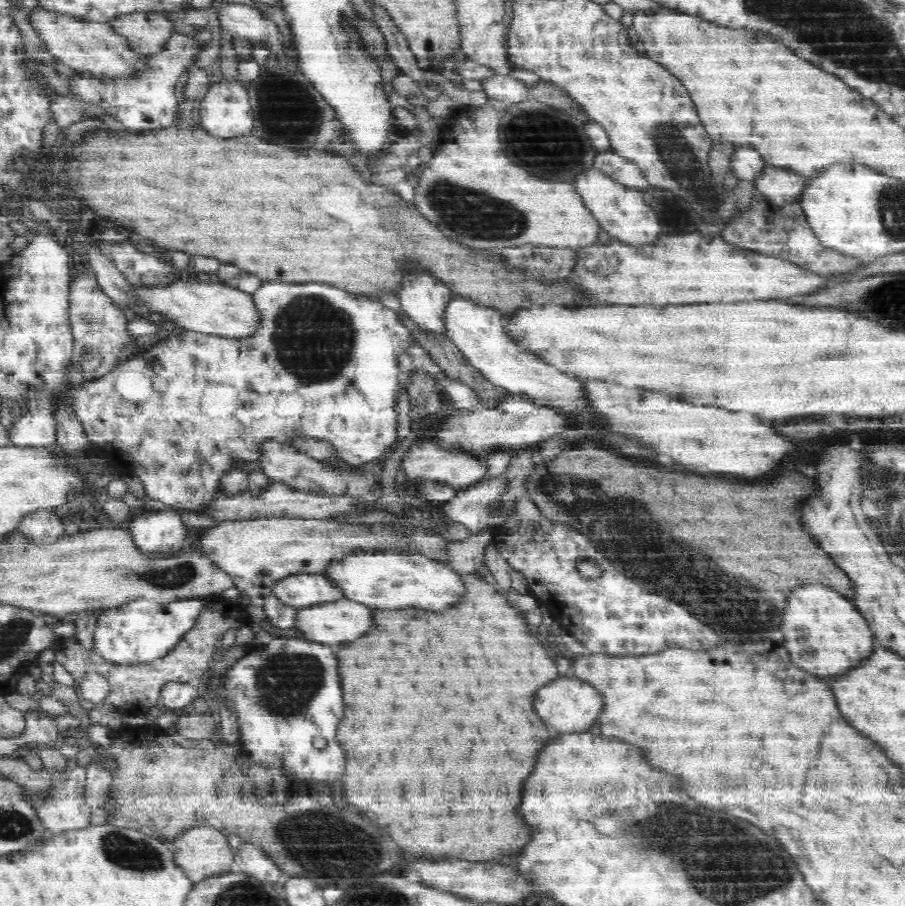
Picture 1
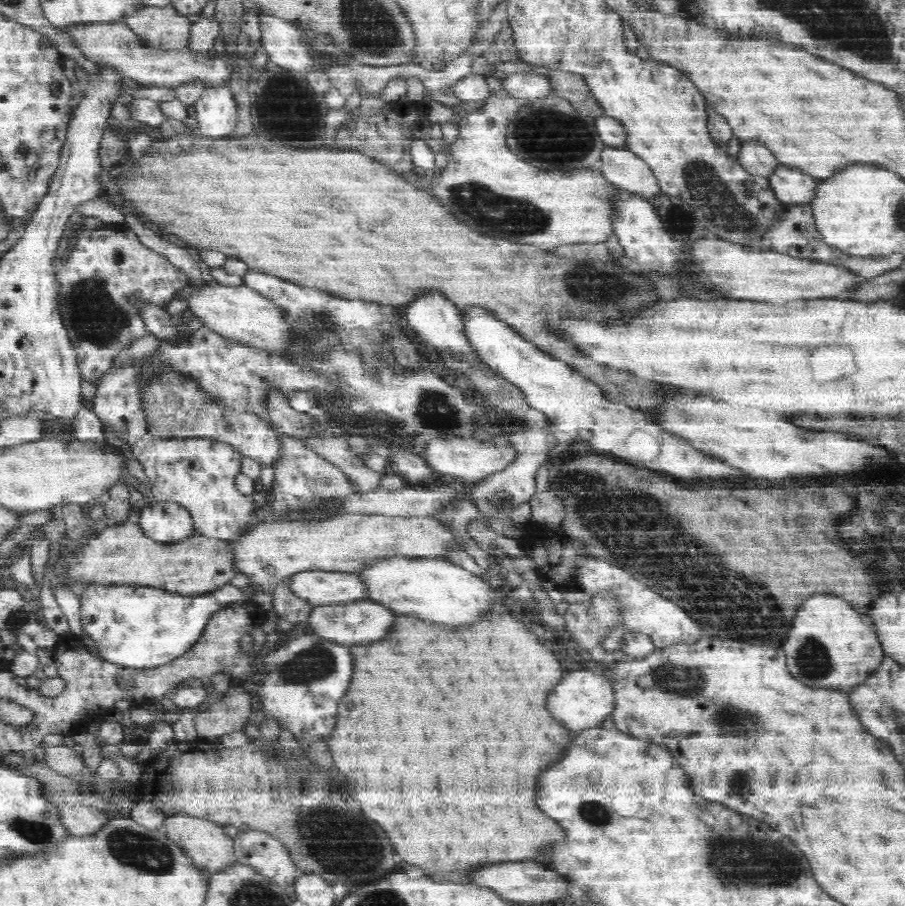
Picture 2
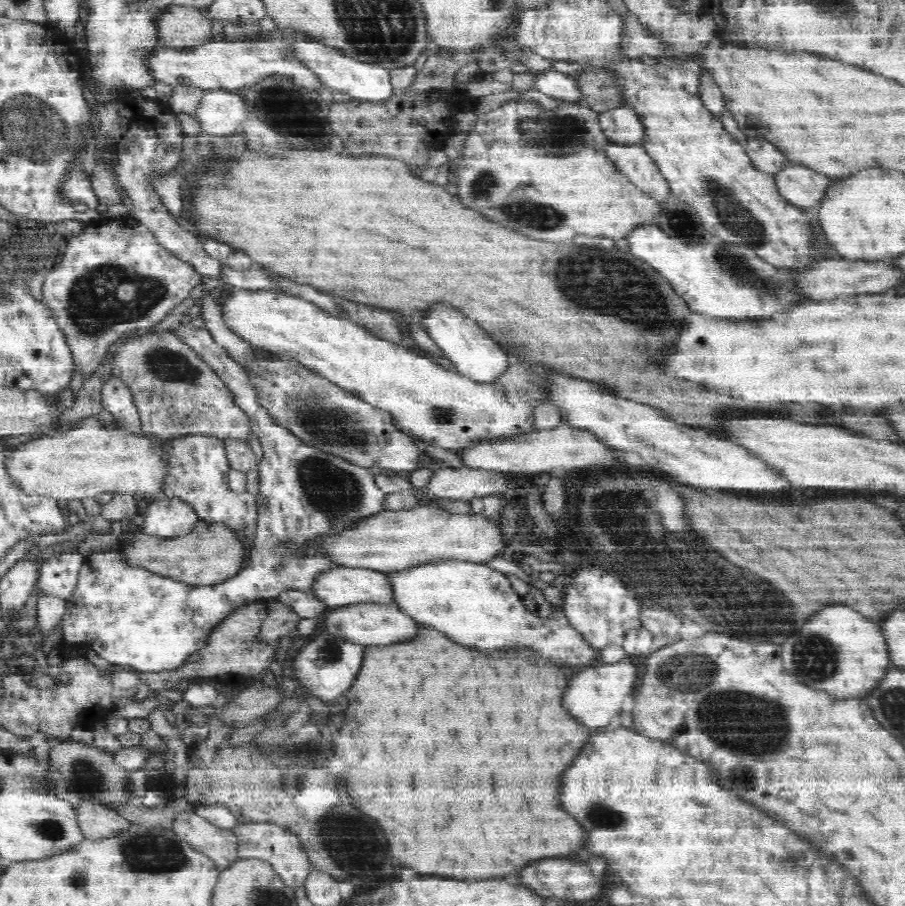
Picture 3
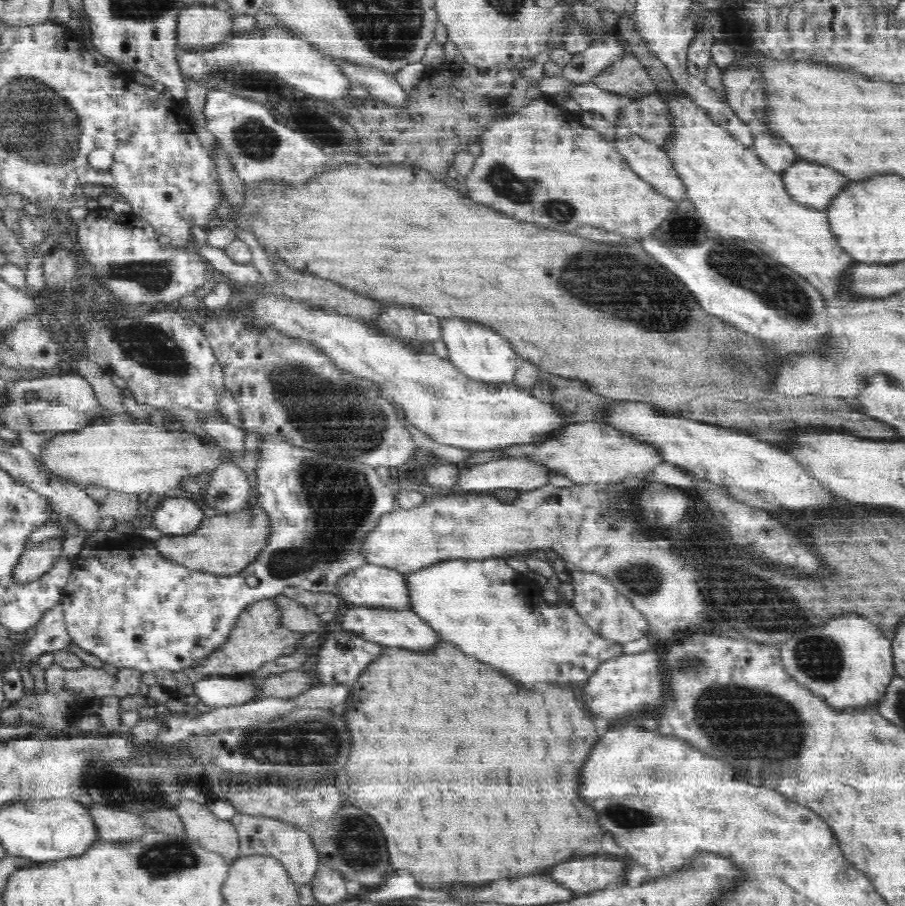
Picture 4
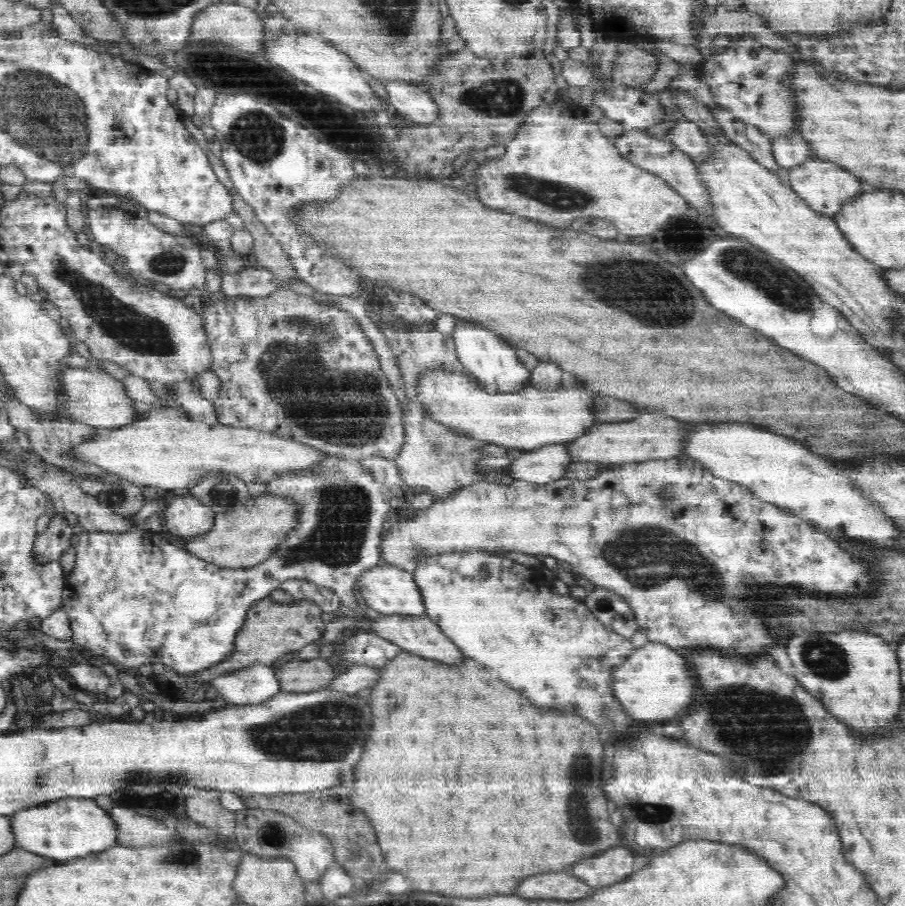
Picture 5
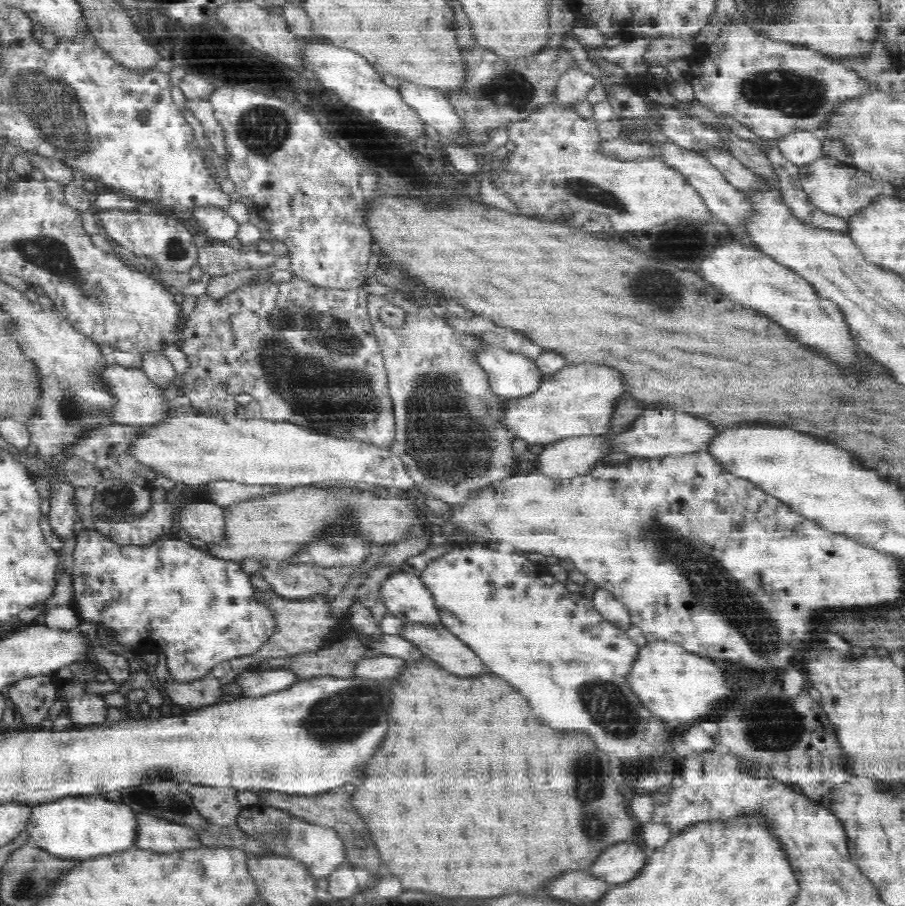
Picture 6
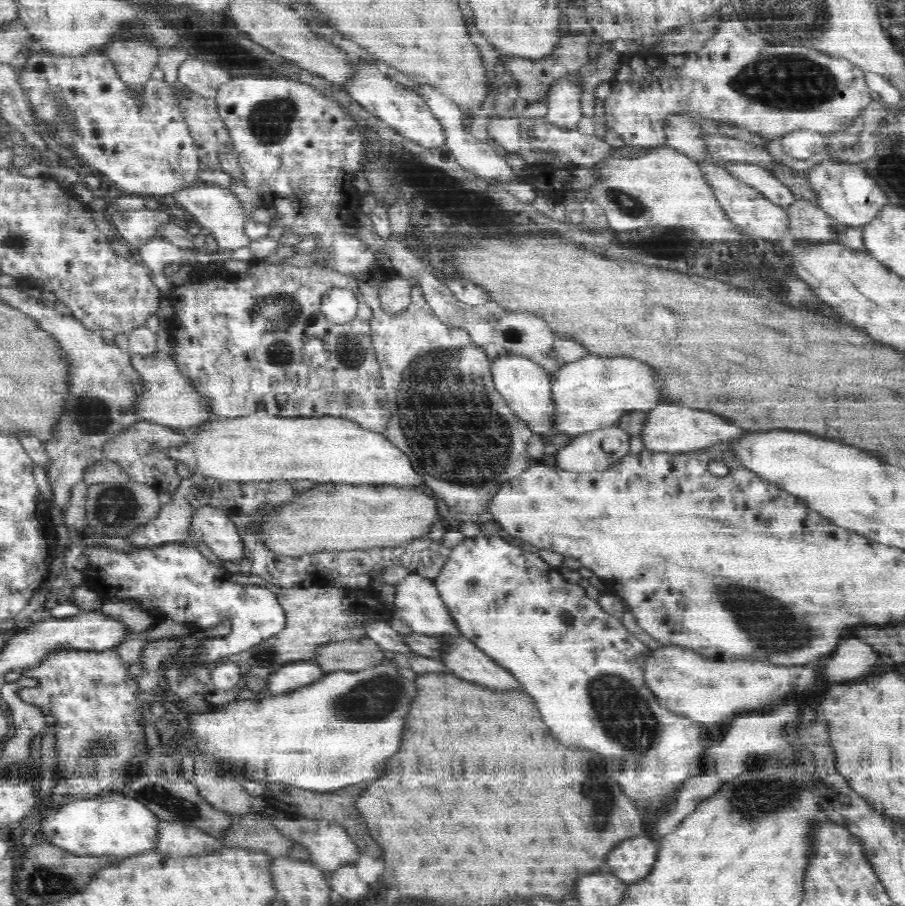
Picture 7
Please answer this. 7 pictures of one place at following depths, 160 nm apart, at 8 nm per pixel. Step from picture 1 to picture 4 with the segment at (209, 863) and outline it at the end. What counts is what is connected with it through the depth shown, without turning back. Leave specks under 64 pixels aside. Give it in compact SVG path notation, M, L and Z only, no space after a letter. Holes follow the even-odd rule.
M183 796L175 812L183 820L185 833L192 842L221 854L228 862L242 854L239 836L231 820L222 820L214 815L211 800L207 804L193 802L190 796Z

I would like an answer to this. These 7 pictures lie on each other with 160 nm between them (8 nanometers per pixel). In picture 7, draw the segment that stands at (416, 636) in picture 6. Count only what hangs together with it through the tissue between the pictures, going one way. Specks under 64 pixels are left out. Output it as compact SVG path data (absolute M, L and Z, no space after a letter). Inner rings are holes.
M466 637L452 638L454 646L442 659L456 672L464 676L468 682L476 682L494 692L514 692L522 690L522 684L505 666L500 666L486 652L480 650L475 642Z

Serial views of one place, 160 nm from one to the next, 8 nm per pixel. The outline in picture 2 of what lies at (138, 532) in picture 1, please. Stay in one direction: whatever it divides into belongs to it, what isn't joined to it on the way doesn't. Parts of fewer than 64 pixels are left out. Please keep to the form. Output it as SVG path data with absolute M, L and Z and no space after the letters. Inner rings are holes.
M157 501L145 506L135 516L146 536L158 542L176 542L196 529L191 512L172 501Z

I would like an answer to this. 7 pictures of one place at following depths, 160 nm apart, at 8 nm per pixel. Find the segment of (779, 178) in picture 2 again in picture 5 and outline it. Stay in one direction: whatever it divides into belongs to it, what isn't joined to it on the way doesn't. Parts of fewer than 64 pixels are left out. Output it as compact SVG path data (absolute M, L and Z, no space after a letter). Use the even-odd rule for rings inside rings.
M812 157L797 167L787 170L789 178L789 187L817 213L833 217L841 212L850 201L857 199L864 194L864 184L856 174L848 169L836 164L833 160L824 160L823 158Z

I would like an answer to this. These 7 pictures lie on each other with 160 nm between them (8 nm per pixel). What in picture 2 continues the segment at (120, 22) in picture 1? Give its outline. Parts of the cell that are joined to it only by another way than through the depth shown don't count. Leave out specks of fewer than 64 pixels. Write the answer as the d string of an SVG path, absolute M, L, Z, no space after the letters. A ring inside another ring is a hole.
M146 5L132 14L127 25L138 34L148 46L156 49L185 49L191 46L193 27L186 14L180 14L170 5Z

